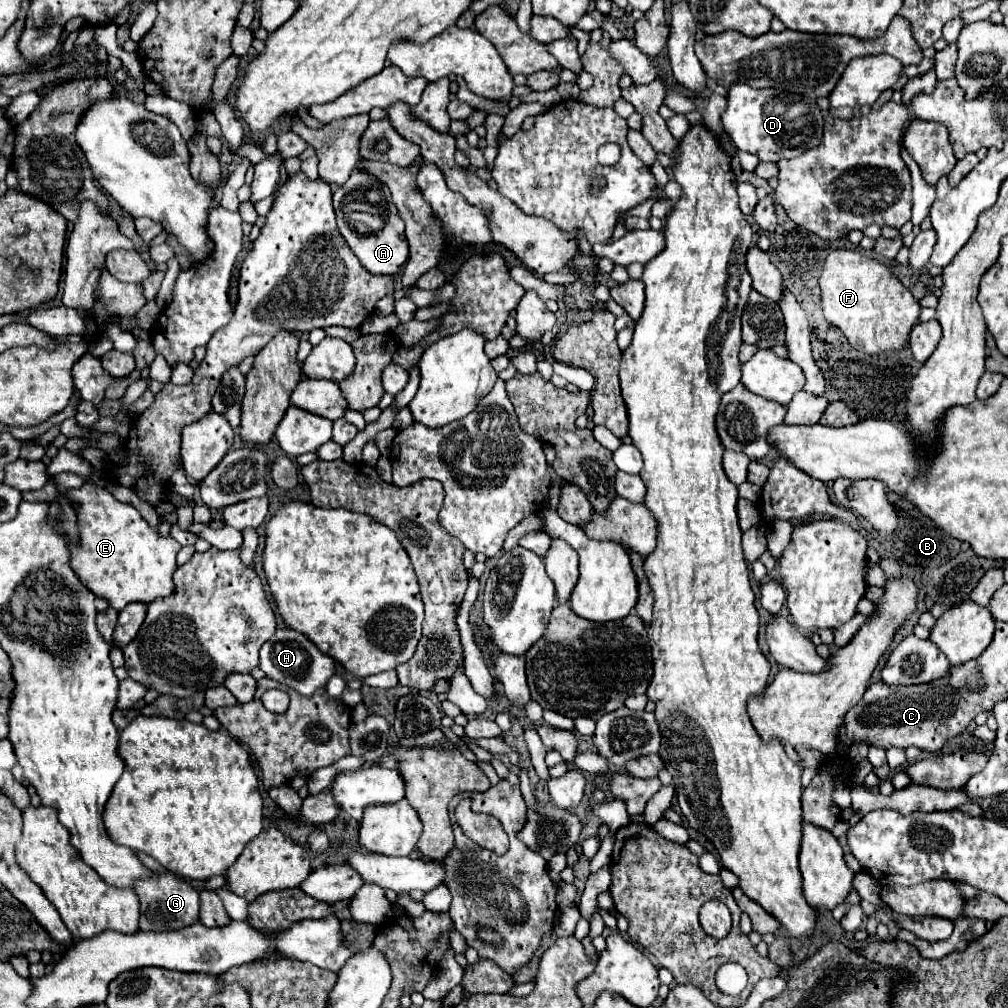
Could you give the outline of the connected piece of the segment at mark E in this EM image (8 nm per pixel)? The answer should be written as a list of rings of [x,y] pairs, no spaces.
[[[84,483],[80,489],[70,489],[64,497],[68,497],[68,501],[76,505],[80,529],[80,545],[72,547],[72,569],[96,597],[106,599],[110,607],[122,611],[128,603],[152,603],[156,599],[174,595],[172,575],[178,567],[176,555],[182,547],[178,541],[174,541],[172,537],[162,537],[130,503],[120,503],[104,487]]]

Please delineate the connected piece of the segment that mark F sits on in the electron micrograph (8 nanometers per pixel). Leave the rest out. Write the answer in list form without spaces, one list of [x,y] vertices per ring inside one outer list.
[[[830,251],[820,277],[822,309],[828,323],[838,327],[848,343],[868,355],[902,349],[912,327],[918,323],[920,303],[882,263],[860,255],[858,251]]]

